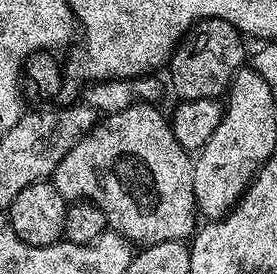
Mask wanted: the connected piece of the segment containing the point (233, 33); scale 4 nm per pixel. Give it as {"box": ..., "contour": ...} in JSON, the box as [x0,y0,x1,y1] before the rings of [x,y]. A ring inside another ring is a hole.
{"box":[170,18,245,101],"contour":[[[209,18],[192,24],[187,35],[171,53],[170,91],[172,88],[179,95],[180,101],[201,98],[213,100],[222,97],[231,87],[231,79],[239,73],[240,68],[244,67],[243,43],[245,40],[241,33],[221,18]]]}

